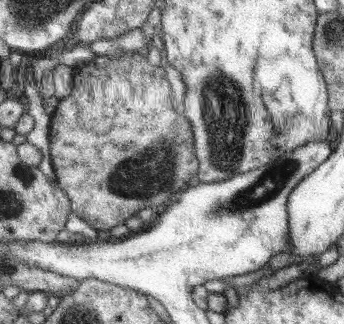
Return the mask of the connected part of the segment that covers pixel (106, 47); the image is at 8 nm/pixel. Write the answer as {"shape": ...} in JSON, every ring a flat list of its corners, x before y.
{"shape":[[133,28,119,38,99,40,89,44,95,56,107,56,107,58,117,58,121,52,143,52,143,48,149,48,149,46,151,46,151,40,145,40,145,34,141,28]]}

